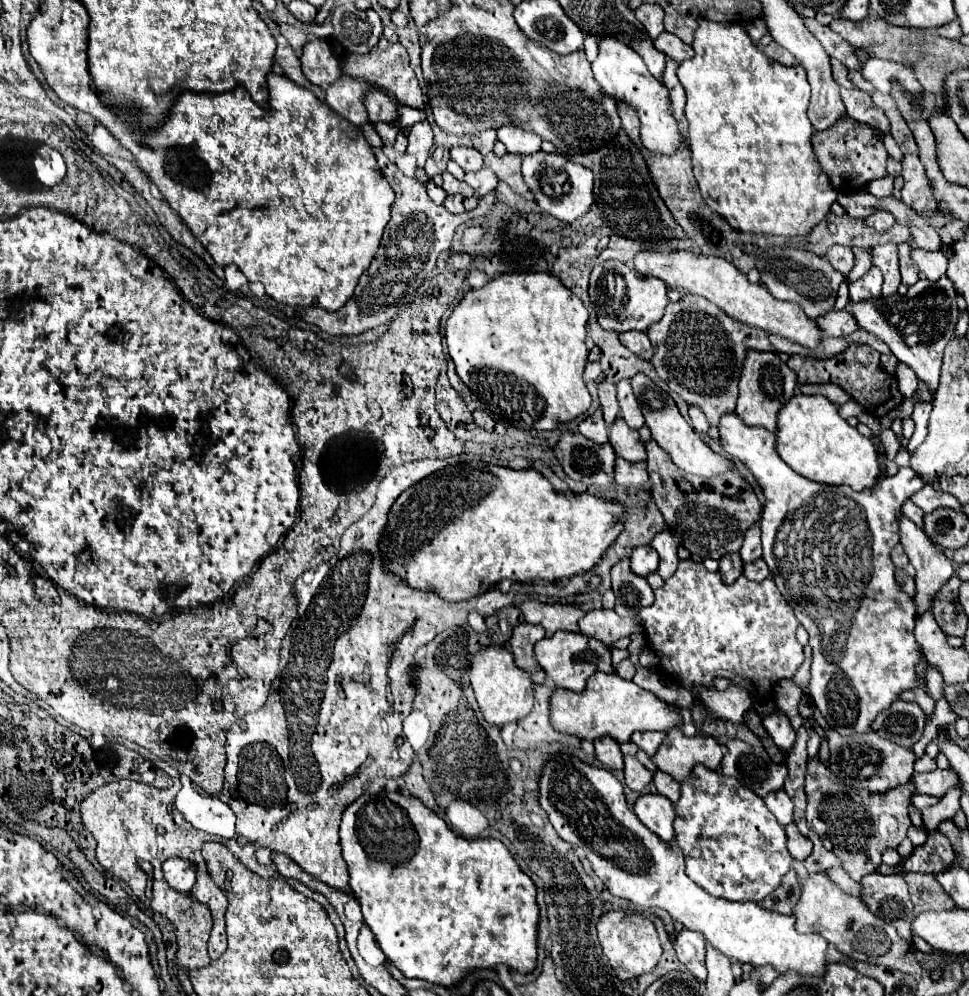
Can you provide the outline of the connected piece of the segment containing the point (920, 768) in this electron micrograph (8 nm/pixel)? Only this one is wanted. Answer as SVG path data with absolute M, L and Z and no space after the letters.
M924 754L921 758L918 758L914 764L914 770L919 773L931 772L937 769L935 759Z

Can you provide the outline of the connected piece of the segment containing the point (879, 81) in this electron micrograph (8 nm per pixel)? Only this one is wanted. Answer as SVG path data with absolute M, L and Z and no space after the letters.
M869 58L868 61L863 65L861 72L864 76L864 78L866 80L868 80L869 82L871 82L874 85L874 87L882 93L889 93L890 92L891 85L890 85L889 79L891 77L895 77L897 79L900 79L901 84L904 85L904 87L906 87L906 89L909 91L909 93L914 94L914 93L918 93L918 92L923 91L922 96L926 95L924 90L923 90L923 87L915 78L913 71L908 66L905 66L904 64L902 64L900 62L894 62L894 61L890 61L890 60L885 60L885 59Z

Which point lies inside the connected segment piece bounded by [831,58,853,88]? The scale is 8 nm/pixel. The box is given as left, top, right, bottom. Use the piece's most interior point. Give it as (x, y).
(839, 71)

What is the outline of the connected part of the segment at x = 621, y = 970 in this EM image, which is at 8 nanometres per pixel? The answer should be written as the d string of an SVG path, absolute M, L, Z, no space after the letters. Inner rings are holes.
M621 910L607 912L601 916L601 920L597 924L597 934L599 934L599 942L603 946L603 954L609 958L611 966L615 966L615 972L621 980L637 978L641 974L651 972L663 952L653 922L647 918L641 918L637 914L627 914Z

